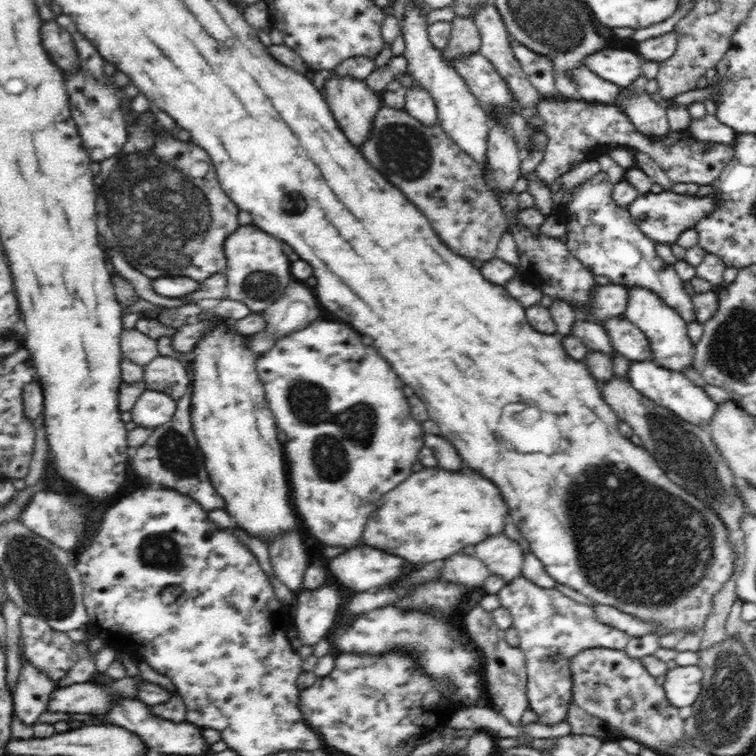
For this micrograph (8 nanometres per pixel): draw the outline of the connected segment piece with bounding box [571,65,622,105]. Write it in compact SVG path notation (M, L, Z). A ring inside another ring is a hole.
M584 65L574 69L571 78L578 91L577 98L589 103L612 105L622 89L617 84L600 78Z

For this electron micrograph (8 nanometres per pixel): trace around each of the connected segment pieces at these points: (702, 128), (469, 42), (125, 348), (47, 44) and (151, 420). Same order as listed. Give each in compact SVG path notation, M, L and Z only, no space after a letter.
M706 114L702 118L692 119L690 124L681 131L688 132L688 134L698 142L720 142L732 147L734 147L734 136L737 134L733 128L726 126L726 123L720 121L717 115L710 114Z
M454 16L451 20L452 28L448 44L441 49L443 58L450 63L452 58L470 56L479 52L481 38L473 19Z
M136 327L123 329L120 346L123 356L139 366L148 365L160 354L157 340L144 335Z
M56 20L43 22L40 26L40 37L42 46L63 72L74 74L74 70L80 68L72 35L58 25Z
M146 390L130 411L136 427L154 431L172 419L176 407L176 401L170 396L162 392Z

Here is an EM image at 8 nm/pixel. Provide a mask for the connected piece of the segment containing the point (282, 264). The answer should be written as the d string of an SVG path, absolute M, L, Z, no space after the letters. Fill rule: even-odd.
M253 223L239 225L224 240L224 253L226 253L226 268L223 272L227 275L229 299L244 302L252 313L266 310L272 302L282 297L286 286L295 280L290 273L291 262L282 251L282 241L260 230Z

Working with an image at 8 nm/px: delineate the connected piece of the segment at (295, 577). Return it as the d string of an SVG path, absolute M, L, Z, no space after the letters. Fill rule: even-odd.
M300 530L286 531L272 537L267 544L273 574L291 591L303 586L304 572L311 556L300 536L304 536Z

